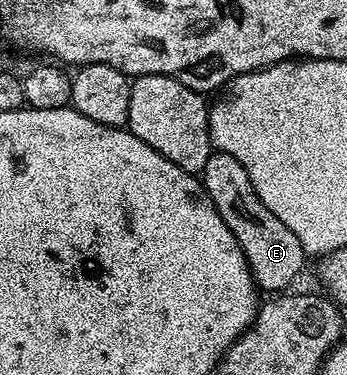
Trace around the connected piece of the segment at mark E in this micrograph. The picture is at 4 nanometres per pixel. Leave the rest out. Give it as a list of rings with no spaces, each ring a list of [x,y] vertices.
[[[215,151],[209,163],[205,163],[201,180],[217,215],[225,219],[225,227],[229,227],[237,243],[241,243],[241,251],[245,251],[245,259],[256,286],[263,291],[268,289],[271,295],[290,290],[305,262],[301,242],[293,231],[289,231],[289,227],[285,227],[285,223],[281,223],[281,219],[277,219],[277,215],[273,215],[273,211],[269,211],[269,207],[265,207],[265,203],[261,203],[261,195],[257,195],[249,179],[249,171],[245,171],[245,167],[241,167],[233,155]]]

